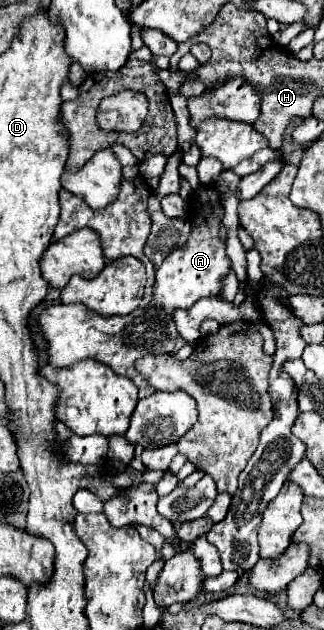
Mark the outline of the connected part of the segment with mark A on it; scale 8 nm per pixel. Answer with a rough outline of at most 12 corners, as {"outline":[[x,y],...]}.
{"outline":[[218,188],[188,200],[188,240],[156,270],[172,314],[220,294],[232,262]]}

